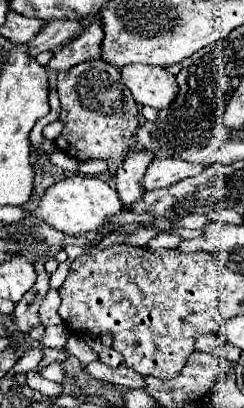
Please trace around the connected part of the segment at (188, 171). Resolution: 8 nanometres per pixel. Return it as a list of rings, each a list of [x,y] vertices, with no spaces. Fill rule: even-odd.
[[[166,158],[166,160],[154,160],[150,162],[146,174],[144,174],[144,190],[156,190],[156,188],[168,188],[184,178],[196,176],[204,170],[200,164],[184,162],[178,158]]]

